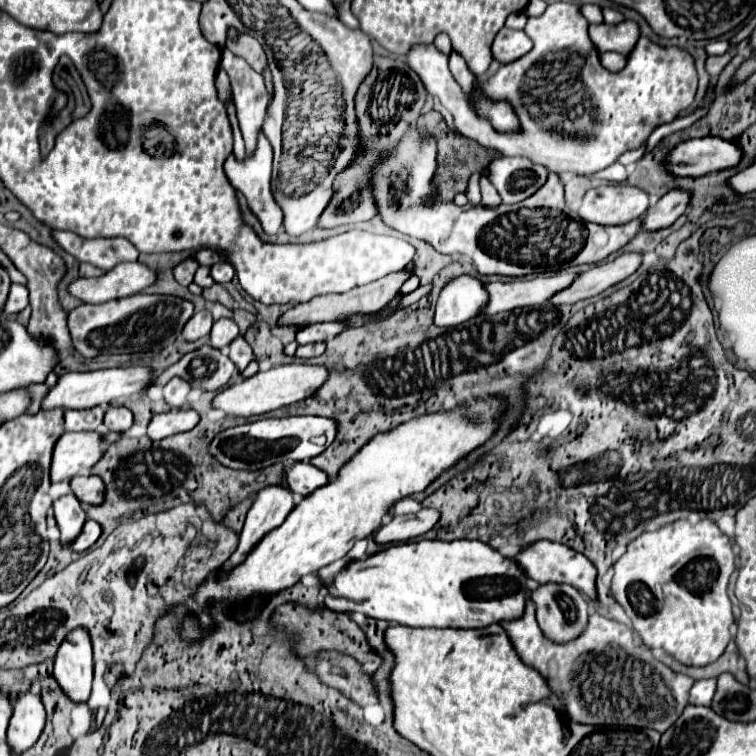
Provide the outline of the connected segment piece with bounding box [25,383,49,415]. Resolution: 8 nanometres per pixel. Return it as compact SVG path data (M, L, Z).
M45 383L31 384L27 387L27 390L31 397L31 403L25 413L27 413L27 415L33 415L33 413L37 413L37 411L40 410L41 401L49 391L49 387Z

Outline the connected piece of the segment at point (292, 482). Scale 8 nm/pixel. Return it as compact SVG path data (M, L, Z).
M295 463L289 471L285 471L285 481L289 483L289 489L301 499L311 495L317 487L323 487L329 483L329 477L325 471L319 471L311 463Z

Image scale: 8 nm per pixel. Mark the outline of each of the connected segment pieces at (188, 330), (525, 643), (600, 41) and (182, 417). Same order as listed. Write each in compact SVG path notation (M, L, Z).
M203 309L203 311L195 313L195 315L187 321L187 325L185 325L185 329L183 329L183 339L185 339L185 341L197 341L197 339L201 339L201 337L207 337L209 331L211 331L211 325L213 325L211 313Z
M531 599L527 601L521 619L501 625L509 633L519 657L541 671L549 687L563 699L571 721L589 725L649 727L665 733L665 729L669 729L689 705L689 689L695 681L663 665L649 649L639 649L631 641L629 627L599 613L591 613L581 639L567 645L549 643L549 639L545 639L535 621Z
M623 21L617 27L609 27L605 23L589 25L589 37L601 53L617 51L621 55L629 55L639 39L639 27L633 21Z
M171 409L169 413L153 415L153 419L147 427L147 435L153 441L161 441L169 435L193 429L197 425L197 421L199 421L199 415L191 409L187 409L187 411L185 409Z

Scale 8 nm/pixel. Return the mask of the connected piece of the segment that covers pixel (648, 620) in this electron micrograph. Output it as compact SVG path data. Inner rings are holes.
M677 519L657 531L645 531L627 545L627 553L615 563L611 591L633 621L633 627L641 633L645 645L651 649L661 647L679 663L699 667L717 661L731 641L731 625L735 617L727 585L733 571L735 553L731 539L711 519L701 519L695 525L693 519Z

